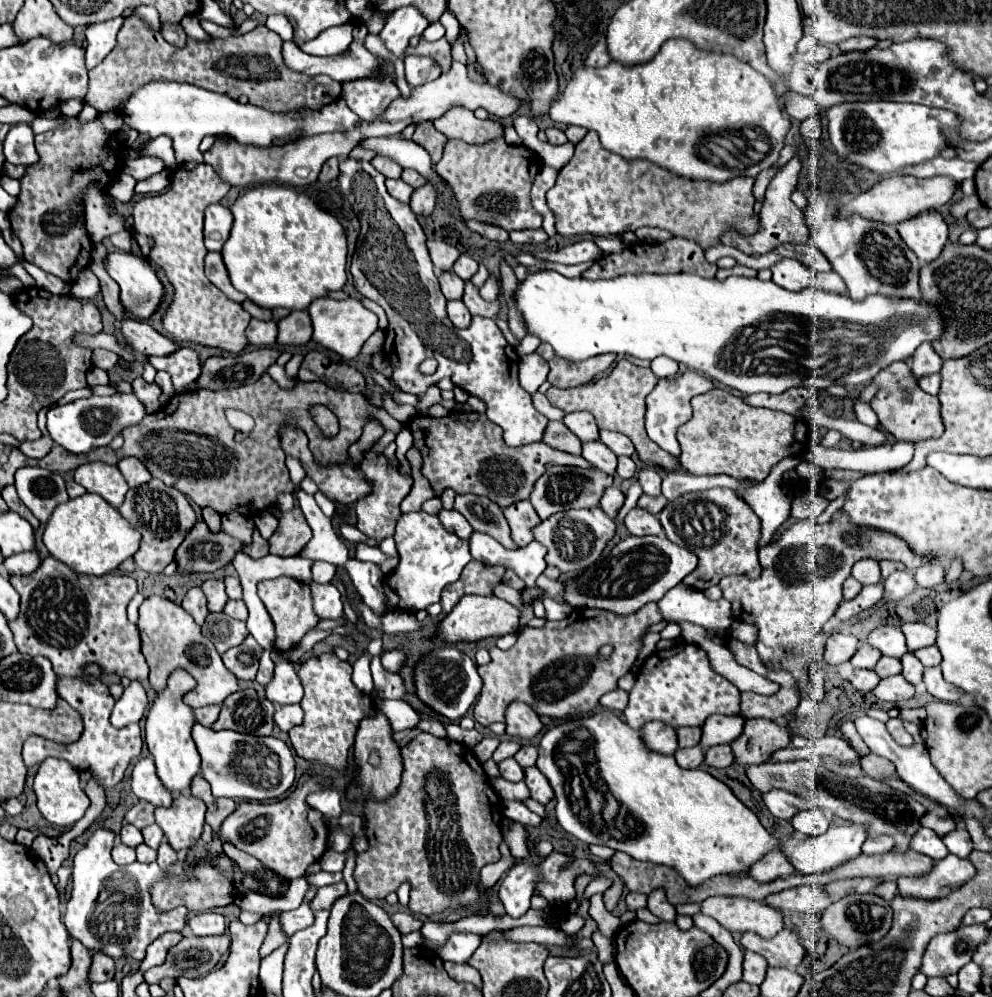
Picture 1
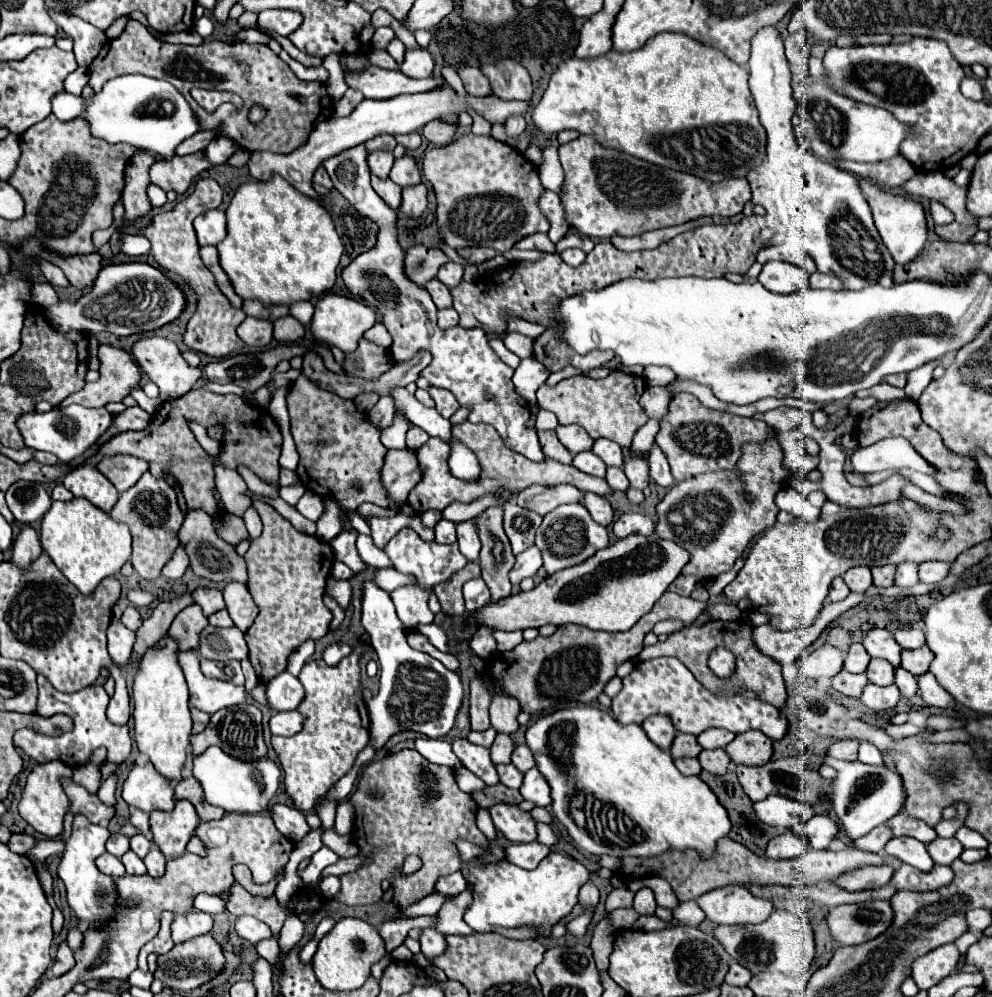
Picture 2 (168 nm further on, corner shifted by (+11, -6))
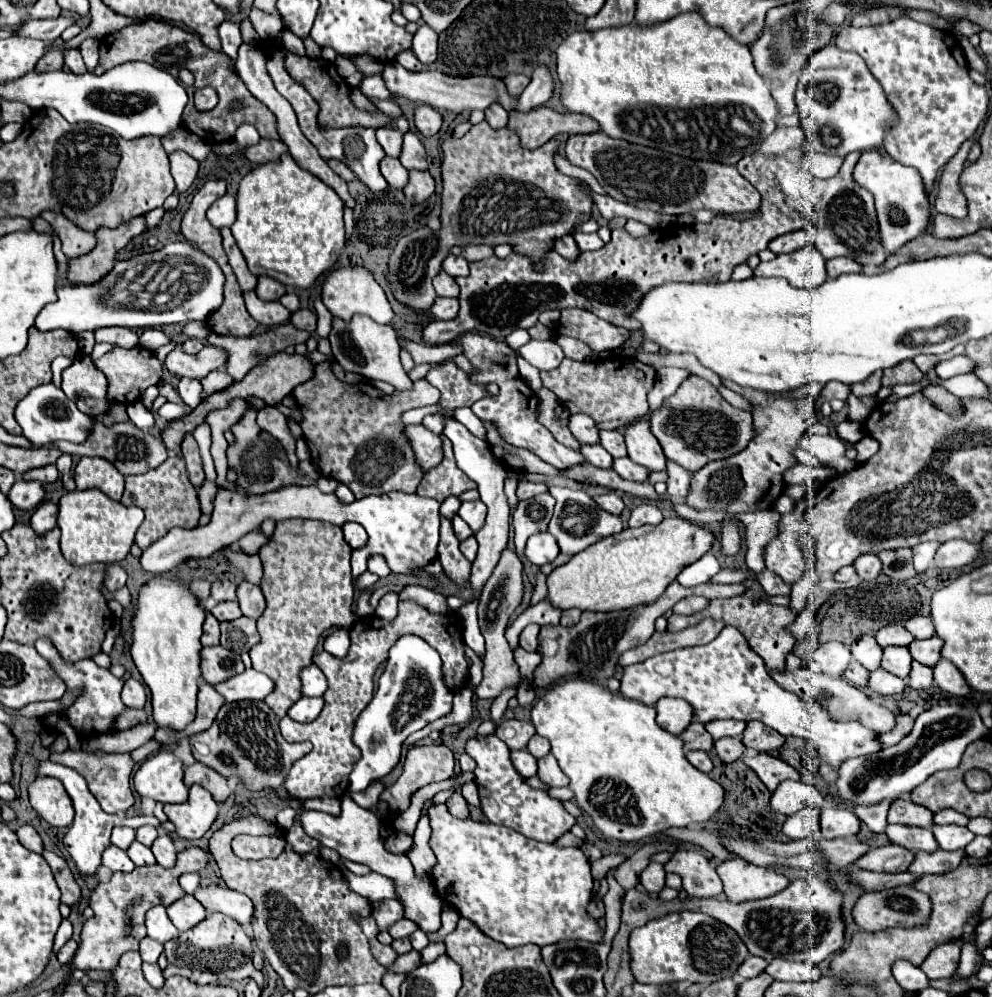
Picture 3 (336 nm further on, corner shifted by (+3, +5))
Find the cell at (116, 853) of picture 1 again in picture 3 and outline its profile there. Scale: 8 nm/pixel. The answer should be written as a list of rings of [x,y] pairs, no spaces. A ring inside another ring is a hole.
[[[109,845],[103,851],[103,865],[107,869],[111,869],[111,871],[133,871],[135,869],[135,865],[129,859],[129,855],[123,849],[115,847],[115,845]]]

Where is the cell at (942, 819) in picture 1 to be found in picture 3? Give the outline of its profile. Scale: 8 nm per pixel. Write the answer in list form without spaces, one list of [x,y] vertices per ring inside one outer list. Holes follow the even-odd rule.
[[[897,799],[889,807],[889,823],[915,825],[915,827],[933,827],[933,813],[927,807],[921,807],[909,799]]]

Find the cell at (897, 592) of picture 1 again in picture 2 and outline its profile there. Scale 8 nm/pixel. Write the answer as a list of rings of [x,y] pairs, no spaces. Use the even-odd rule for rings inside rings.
[[[903,562],[897,566],[897,574],[895,574],[895,584],[897,586],[913,586],[919,578],[917,578],[917,570],[919,566],[913,562]]]

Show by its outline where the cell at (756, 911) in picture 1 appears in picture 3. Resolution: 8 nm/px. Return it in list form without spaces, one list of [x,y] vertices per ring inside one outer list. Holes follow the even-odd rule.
[[[739,857],[721,861],[717,875],[723,881],[723,893],[731,903],[767,899],[789,885],[787,877],[779,875],[775,869],[757,867]]]

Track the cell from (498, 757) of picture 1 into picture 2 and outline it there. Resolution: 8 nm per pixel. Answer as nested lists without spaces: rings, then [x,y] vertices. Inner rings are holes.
[[[497,734],[493,746],[491,746],[491,760],[493,764],[509,764],[511,754],[513,754],[515,742],[507,734]]]

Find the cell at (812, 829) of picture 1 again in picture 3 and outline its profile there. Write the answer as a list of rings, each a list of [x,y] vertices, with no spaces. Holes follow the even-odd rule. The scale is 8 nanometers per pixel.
[[[823,807],[821,809],[821,833],[825,839],[849,837],[859,831],[861,821],[855,813],[839,807]]]

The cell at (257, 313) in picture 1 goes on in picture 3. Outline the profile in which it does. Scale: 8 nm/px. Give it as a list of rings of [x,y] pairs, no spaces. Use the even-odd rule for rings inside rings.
[[[263,275],[263,277],[259,277],[259,283],[257,283],[255,293],[257,293],[257,297],[263,299],[263,301],[279,301],[279,299],[287,293],[287,289],[285,289],[285,285],[277,283],[275,279],[267,279],[267,277]]]

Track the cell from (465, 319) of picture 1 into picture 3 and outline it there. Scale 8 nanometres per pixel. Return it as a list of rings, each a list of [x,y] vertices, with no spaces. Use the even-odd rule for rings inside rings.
[[[437,297],[433,307],[433,315],[437,319],[453,319],[459,313],[459,299],[447,299],[447,297]]]

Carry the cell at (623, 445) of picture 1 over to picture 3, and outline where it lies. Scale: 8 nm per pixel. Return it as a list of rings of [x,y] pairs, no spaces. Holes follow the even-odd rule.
[[[601,431],[601,445],[613,455],[613,457],[625,457],[625,439],[621,431]]]

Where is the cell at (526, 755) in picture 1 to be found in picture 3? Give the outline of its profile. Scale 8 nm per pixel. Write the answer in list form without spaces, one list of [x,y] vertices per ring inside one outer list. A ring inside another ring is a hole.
[[[533,735],[531,739],[529,739],[529,743],[527,743],[527,751],[533,755],[533,757],[545,757],[547,753],[549,753],[549,749],[551,749],[551,745],[549,745],[549,741],[545,739],[545,737],[541,737],[541,735]]]

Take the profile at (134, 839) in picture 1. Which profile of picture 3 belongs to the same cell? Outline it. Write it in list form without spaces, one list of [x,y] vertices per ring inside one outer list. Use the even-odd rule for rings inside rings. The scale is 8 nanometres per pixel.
[[[115,827],[113,829],[113,835],[111,835],[113,845],[127,849],[133,841],[135,841],[135,829],[131,829],[131,827]]]

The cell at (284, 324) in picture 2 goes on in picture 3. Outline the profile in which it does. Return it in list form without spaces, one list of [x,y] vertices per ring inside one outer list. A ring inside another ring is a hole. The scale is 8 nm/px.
[[[299,309],[295,313],[291,313],[289,321],[293,323],[293,327],[297,329],[305,329],[305,331],[315,331],[315,325],[317,325],[317,315],[309,309]]]

